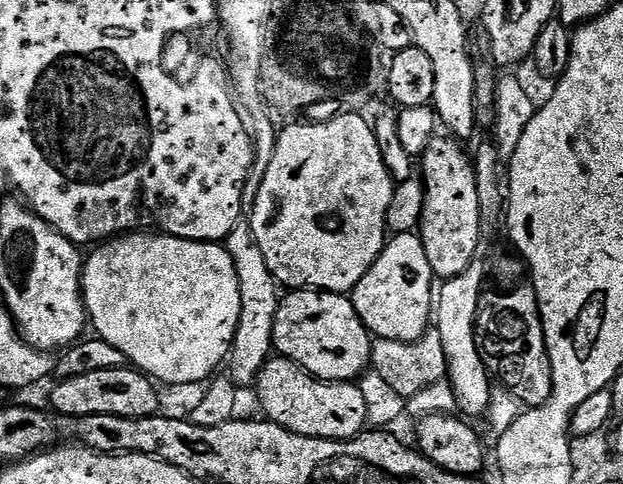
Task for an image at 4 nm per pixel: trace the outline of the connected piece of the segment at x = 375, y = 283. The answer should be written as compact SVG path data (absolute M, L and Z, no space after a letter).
M416 233L397 234L388 239L385 251L377 258L375 264L351 292L355 312L363 320L370 335L387 341L417 342L431 326L431 315L435 310L435 275L427 260L420 237Z

